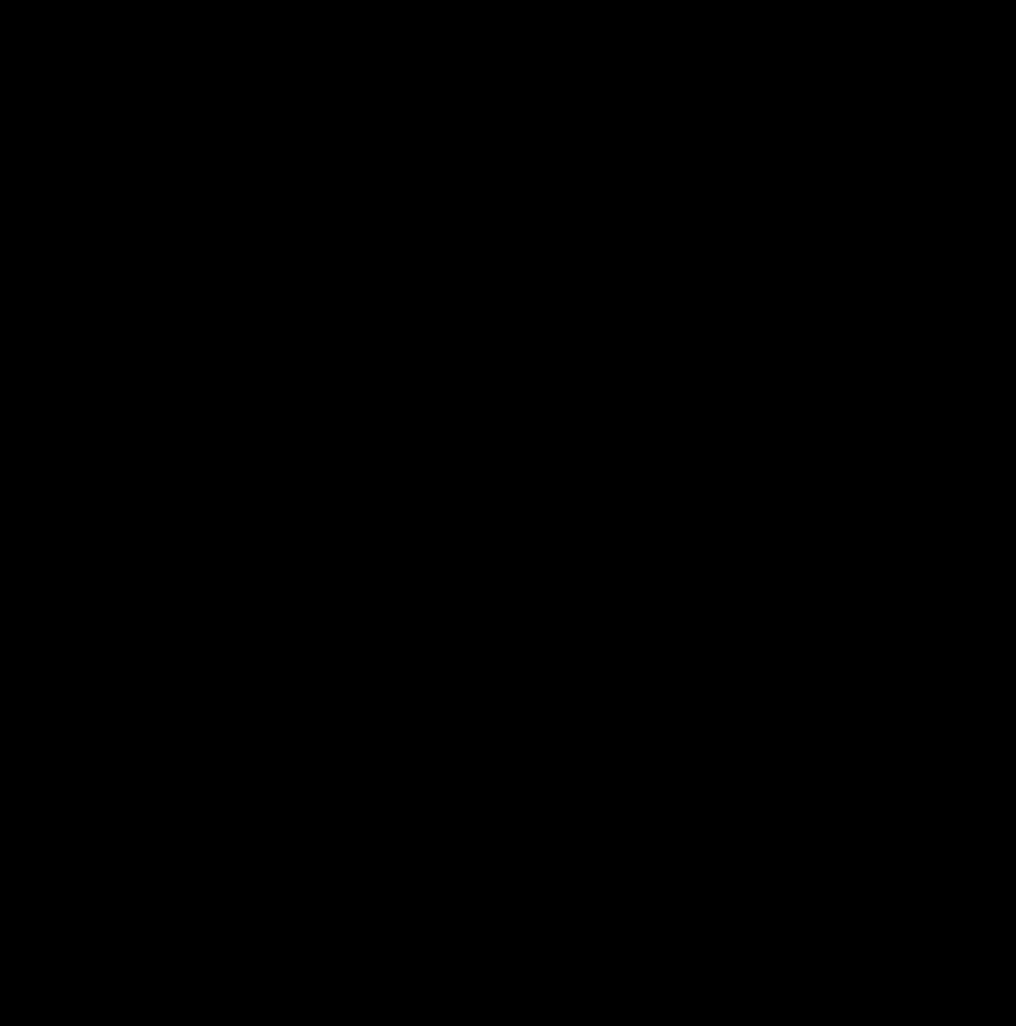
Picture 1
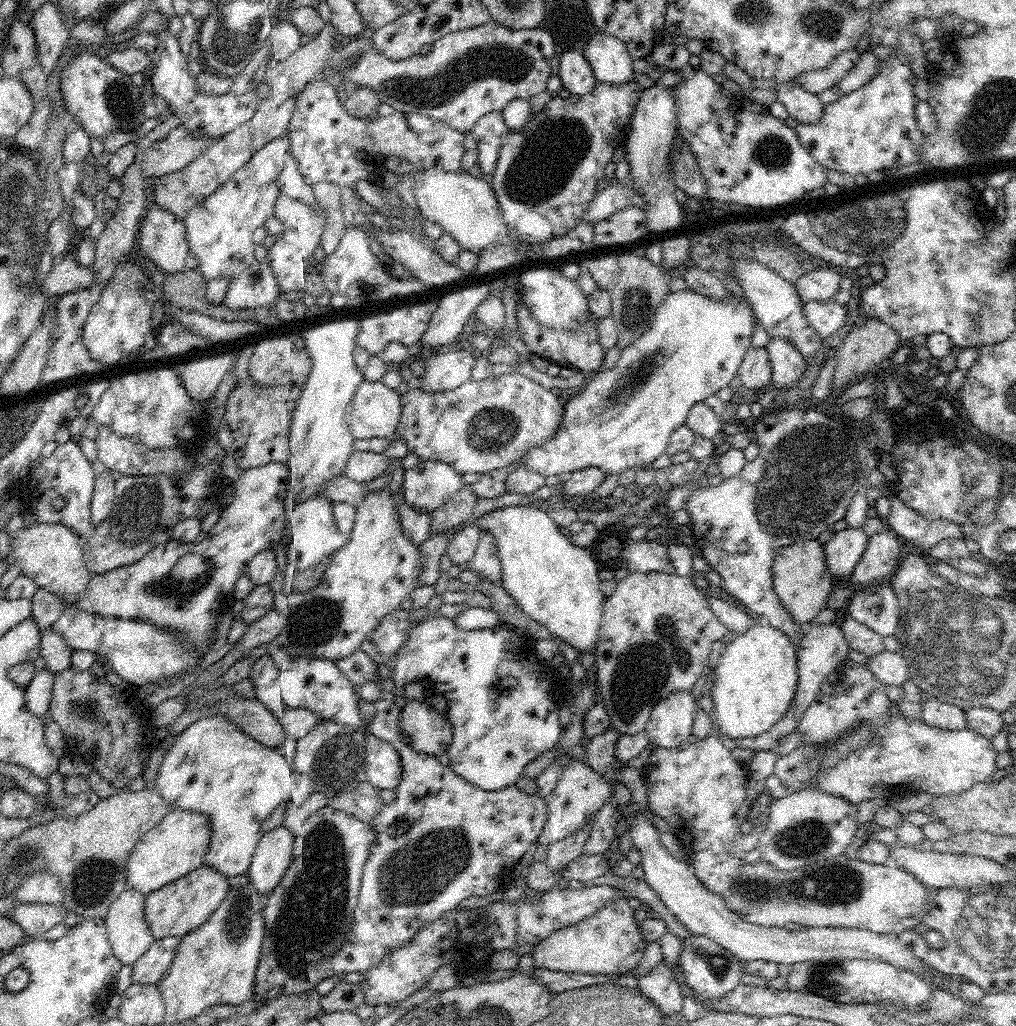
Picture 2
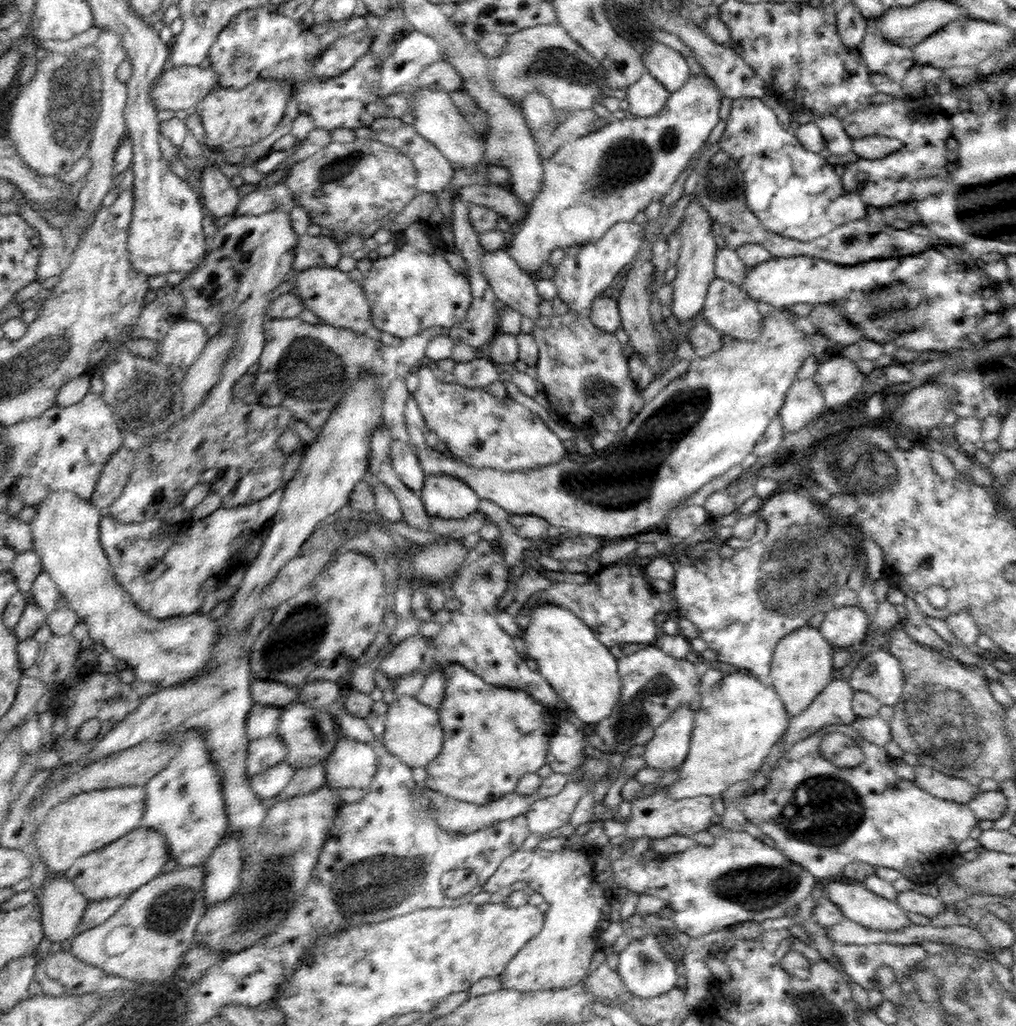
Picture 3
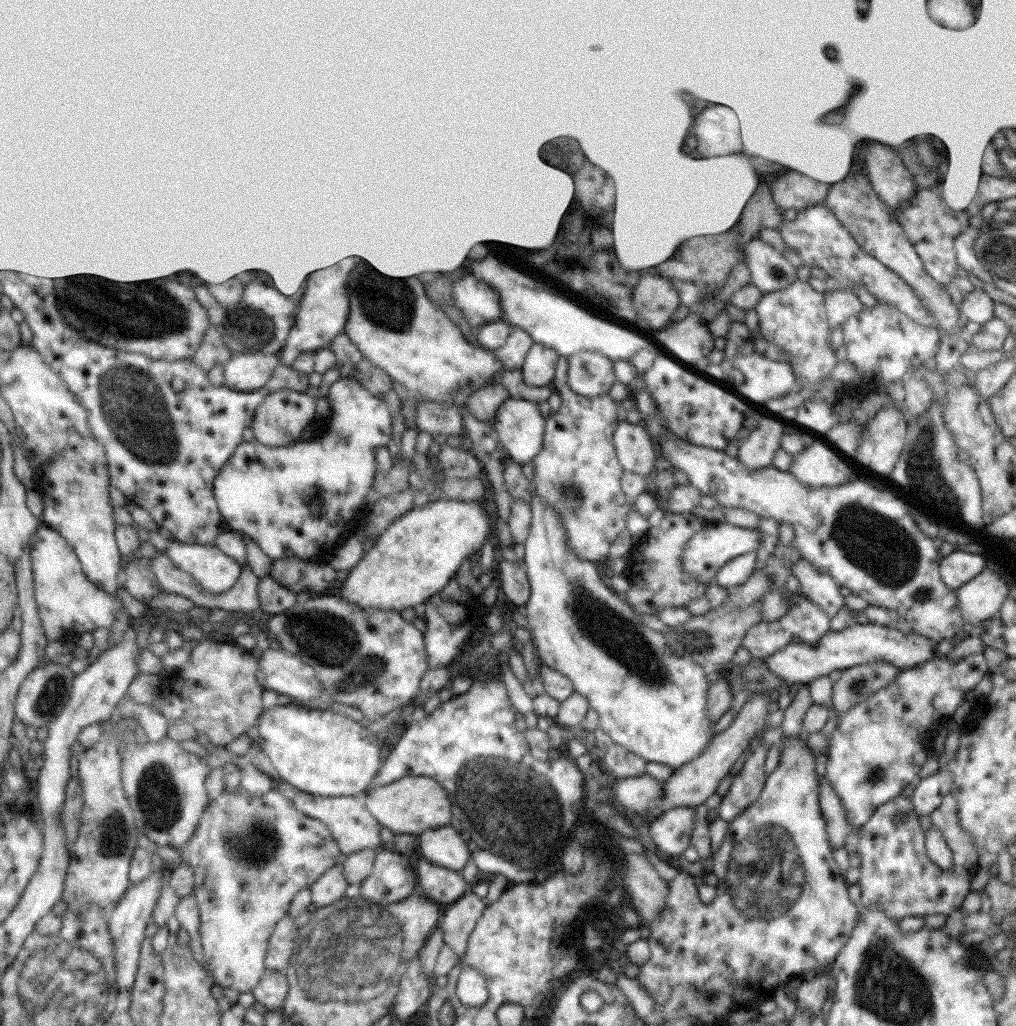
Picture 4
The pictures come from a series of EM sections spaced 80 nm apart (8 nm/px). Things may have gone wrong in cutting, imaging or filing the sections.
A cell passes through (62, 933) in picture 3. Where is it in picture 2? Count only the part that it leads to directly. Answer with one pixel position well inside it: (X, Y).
(129, 936)

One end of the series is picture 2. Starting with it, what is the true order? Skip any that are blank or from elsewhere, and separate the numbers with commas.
2, 4, 3

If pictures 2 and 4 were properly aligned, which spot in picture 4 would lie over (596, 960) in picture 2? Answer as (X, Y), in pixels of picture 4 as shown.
(46, 588)

